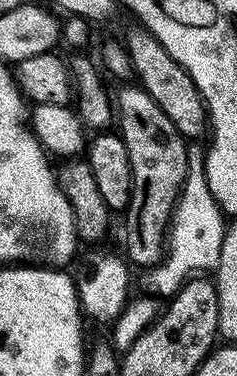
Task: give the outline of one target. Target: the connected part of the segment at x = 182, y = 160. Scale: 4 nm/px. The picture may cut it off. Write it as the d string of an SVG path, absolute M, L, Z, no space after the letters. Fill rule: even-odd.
M125 83L120 88L115 93L115 109L119 114L119 125L121 121L119 132L127 143L127 155L131 159L131 199L123 210L123 253L134 266L152 267L165 255L173 208L181 198L181 188L187 179L190 146L175 123L159 111L159 103L155 103L140 84Z

